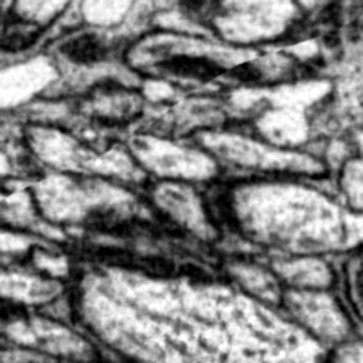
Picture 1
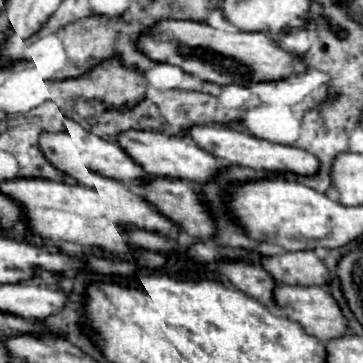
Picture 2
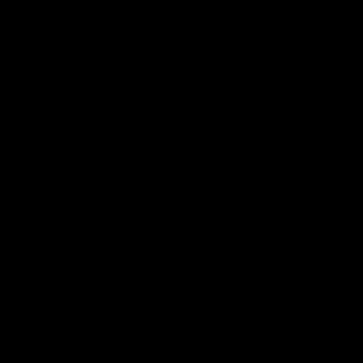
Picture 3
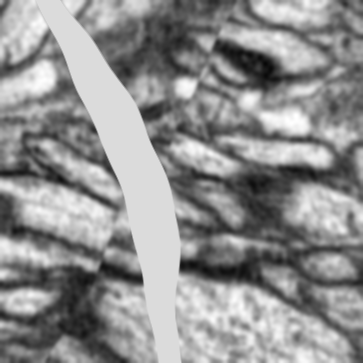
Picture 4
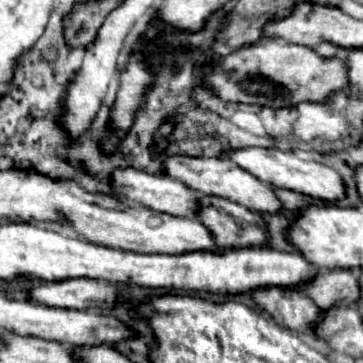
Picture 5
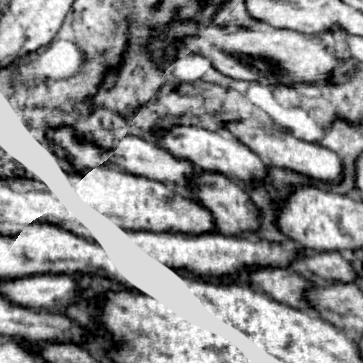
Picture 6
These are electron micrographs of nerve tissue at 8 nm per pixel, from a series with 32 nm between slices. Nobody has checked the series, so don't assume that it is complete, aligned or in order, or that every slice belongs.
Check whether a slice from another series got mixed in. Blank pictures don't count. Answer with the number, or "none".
none

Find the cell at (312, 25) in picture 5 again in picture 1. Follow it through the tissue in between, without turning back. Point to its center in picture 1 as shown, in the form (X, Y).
(242, 12)

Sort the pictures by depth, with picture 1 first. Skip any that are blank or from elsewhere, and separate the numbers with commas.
1, 2, 4, 6, 5

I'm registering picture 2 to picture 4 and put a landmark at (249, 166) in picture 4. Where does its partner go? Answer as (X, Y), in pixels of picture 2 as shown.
(232, 167)

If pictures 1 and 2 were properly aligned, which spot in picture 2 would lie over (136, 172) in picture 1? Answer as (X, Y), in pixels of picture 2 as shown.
(124, 168)

